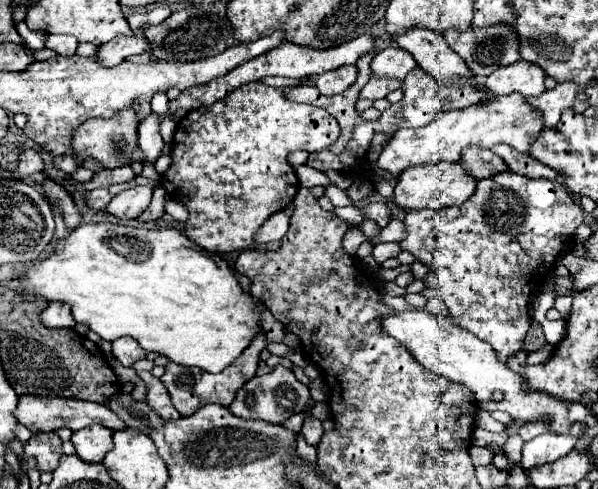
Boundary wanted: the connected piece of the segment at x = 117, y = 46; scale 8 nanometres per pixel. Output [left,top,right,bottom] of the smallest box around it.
[94,34,148,66]

